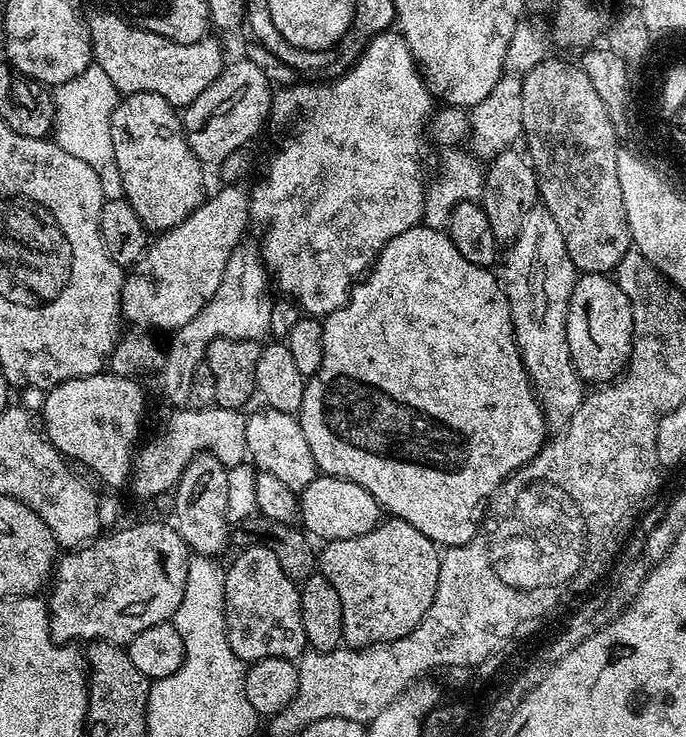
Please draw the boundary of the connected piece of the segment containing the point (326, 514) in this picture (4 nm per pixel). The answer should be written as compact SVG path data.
M317 475L316 480L310 482L310 486L306 486L304 491L299 493L299 497L299 523L309 537L317 541L320 539L320 542L358 538L362 534L370 534L370 530L374 530L382 520L382 509L374 494L337 476Z

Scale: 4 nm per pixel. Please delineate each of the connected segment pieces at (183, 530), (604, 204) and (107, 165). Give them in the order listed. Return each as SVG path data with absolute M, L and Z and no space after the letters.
M208 452L199 453L186 466L174 489L174 527L196 556L216 558L228 544L227 474L229 469Z
M553 58L544 59L532 70L522 76L522 124L523 143L528 143L526 147L526 156L530 161L532 168L536 171L536 185L540 191L539 203L544 211L558 222L558 230L562 230L562 242L566 242L566 250L570 254L570 262L574 262L577 273L597 272L599 274L615 273L618 262L633 247L632 235L626 222L626 206L622 202L622 185L618 182L618 171L616 158L617 137L614 130L614 122L610 122L610 114L606 114L606 105L603 104L602 98L598 98L598 93L594 91L594 85L591 84L590 78L581 70L579 63L568 60L553 60Z
M93 66L70 82L55 85L52 101L56 107L56 117L52 123L54 143L66 154L74 154L74 158L80 158L86 162L86 166L94 169L94 174L98 174L98 182L102 182L105 200L121 199L124 194L122 174L118 174L112 137L112 115L118 103L114 82L106 78L101 68Z

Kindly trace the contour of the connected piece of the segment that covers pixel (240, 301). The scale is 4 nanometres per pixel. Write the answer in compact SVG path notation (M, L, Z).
M241 242L233 253L230 254L230 260L226 264L225 274L222 282L219 283L218 290L208 302L206 302L202 311L188 325L181 329L173 331L166 355L162 365L164 372L164 396L172 403L172 406L184 406L188 403L188 391L190 390L190 378L194 378L194 370L202 363L205 363L204 351L218 338L230 338L231 340L254 340L263 341L269 335L270 316L273 294L268 293L268 284L270 288L270 273L264 267L260 259L260 250L255 243Z

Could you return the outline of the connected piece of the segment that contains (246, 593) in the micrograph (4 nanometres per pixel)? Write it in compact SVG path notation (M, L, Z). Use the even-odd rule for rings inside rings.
M257 542L248 548L225 571L225 632L230 650L243 662L266 658L299 661L308 639L302 626L300 589L278 566L274 550Z

